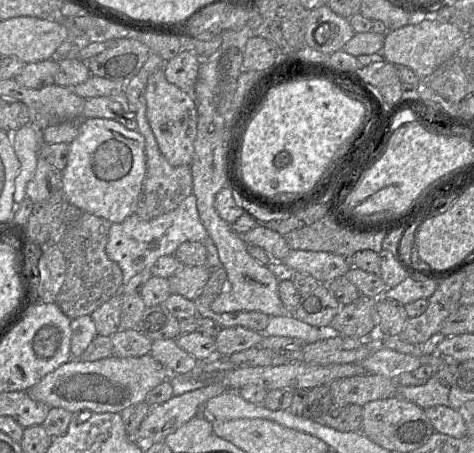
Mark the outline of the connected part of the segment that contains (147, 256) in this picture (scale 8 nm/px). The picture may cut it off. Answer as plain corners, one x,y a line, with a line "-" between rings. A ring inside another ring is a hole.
192,193
176,209
151,220
143,220
134,213
121,223
112,223
106,253
120,267
123,285
126,285
133,276
145,268
150,268
158,258
174,255
182,243
204,242
207,237
208,233
198,214
196,197
-
153,240
158,241
158,247
155,250
149,248
149,243

